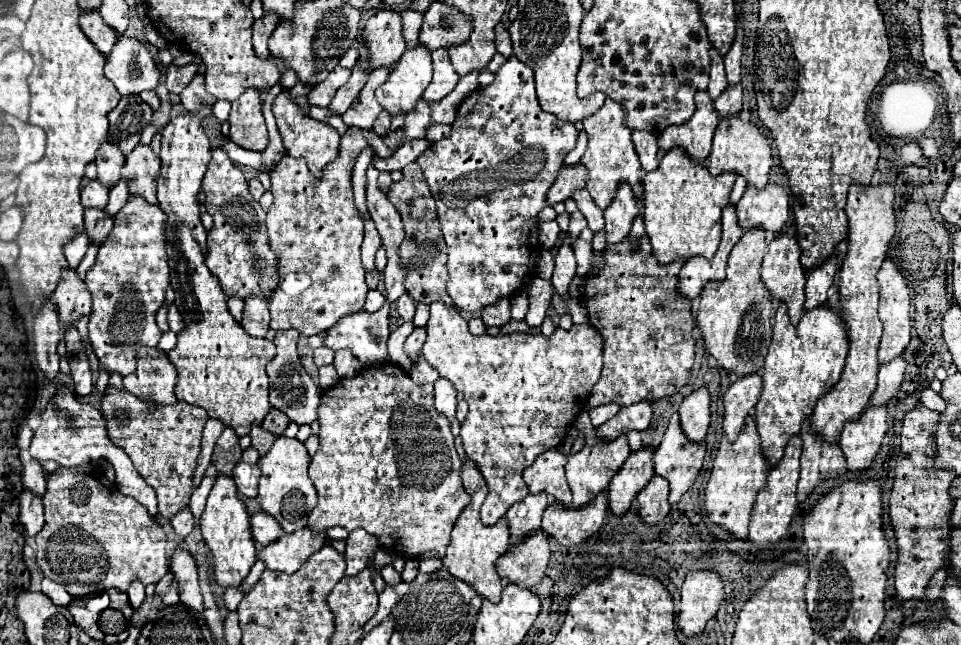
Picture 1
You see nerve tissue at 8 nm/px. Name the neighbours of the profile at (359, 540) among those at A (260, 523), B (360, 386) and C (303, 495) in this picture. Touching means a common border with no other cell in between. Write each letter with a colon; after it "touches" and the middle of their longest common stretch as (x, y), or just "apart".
A: apart
B: touches (367, 533)
C: apart

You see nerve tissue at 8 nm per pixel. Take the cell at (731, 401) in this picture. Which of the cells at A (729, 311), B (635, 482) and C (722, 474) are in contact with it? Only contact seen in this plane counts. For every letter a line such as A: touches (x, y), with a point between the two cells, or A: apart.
A: touches (750, 374)
B: apart
C: touches (739, 432)

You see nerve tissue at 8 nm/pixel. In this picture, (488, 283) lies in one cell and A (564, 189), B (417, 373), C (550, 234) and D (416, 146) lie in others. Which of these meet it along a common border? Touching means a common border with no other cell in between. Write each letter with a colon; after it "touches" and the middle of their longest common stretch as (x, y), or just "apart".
A: touches (550, 186)
B: apart
C: touches (538, 237)
D: touches (423, 152)

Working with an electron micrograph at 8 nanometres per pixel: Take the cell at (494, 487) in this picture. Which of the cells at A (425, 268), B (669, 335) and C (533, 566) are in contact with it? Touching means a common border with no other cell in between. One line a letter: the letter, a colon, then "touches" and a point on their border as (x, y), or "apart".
A: touches (442, 302)
B: touches (602, 361)
C: apart

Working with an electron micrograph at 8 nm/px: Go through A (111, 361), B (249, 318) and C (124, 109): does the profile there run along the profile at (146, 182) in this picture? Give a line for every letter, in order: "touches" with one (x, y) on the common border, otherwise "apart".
A: touches (145, 200)
B: apart
C: touches (133, 150)

